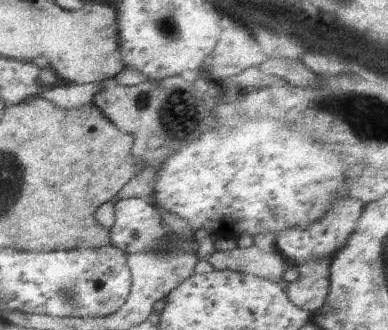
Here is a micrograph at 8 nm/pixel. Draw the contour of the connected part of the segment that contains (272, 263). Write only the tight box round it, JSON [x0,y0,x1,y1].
[208,243,293,283]

